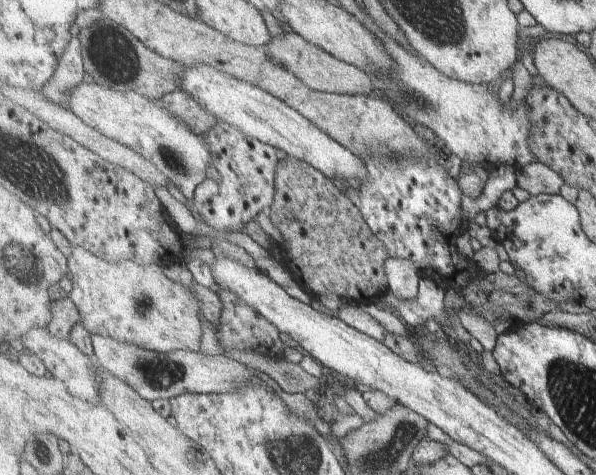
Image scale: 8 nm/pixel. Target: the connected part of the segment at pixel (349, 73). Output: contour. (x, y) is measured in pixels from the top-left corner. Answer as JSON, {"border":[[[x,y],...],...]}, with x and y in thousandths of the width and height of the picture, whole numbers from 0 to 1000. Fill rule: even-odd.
{"border":[[[483,59],[483,67],[470,80],[458,80],[450,93],[451,114],[473,137],[480,139],[485,152],[518,185],[547,196],[592,196],[592,198],[629,198],[631,181],[626,164],[621,166],[617,154],[601,139],[589,137],[559,118],[537,97],[525,93],[508,80],[497,65]]]}

